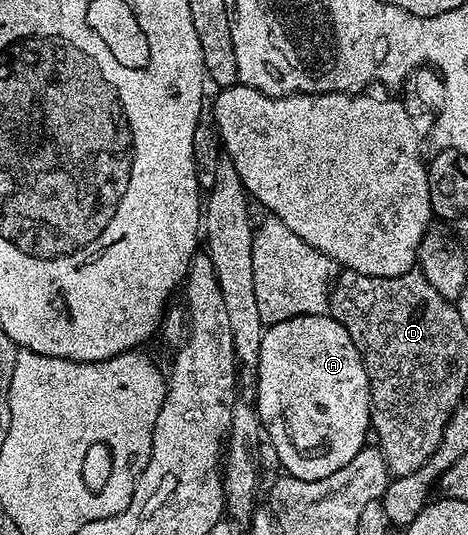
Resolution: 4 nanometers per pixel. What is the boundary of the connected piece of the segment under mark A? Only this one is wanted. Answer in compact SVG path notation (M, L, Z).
M330 314L295 316L291 320L268 326L263 332L259 354L259 388L254 406L266 438L277 449L280 468L294 479L317 481L345 469L365 446L371 431L371 386L353 337Z

